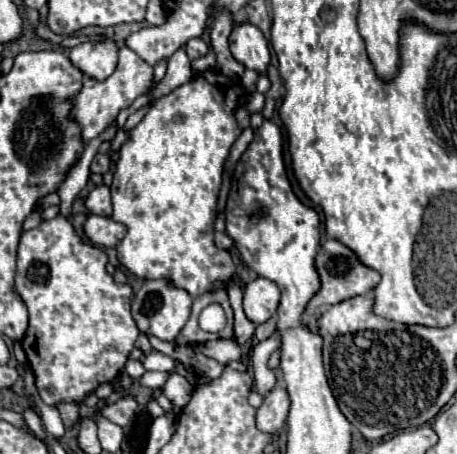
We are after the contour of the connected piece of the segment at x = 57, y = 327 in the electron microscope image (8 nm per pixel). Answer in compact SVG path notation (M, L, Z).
M56 216L52 220L42 220L38 228L22 234L18 244L18 270L16 270L16 292L24 300L30 320L24 338L20 340L30 368L36 378L36 390L40 398L58 406L60 402L80 404L88 394L92 394L100 384L112 382L122 372L128 362L134 342L138 338L138 328L130 318L130 284L116 284L106 272L106 254L88 242L82 242L72 224Z

